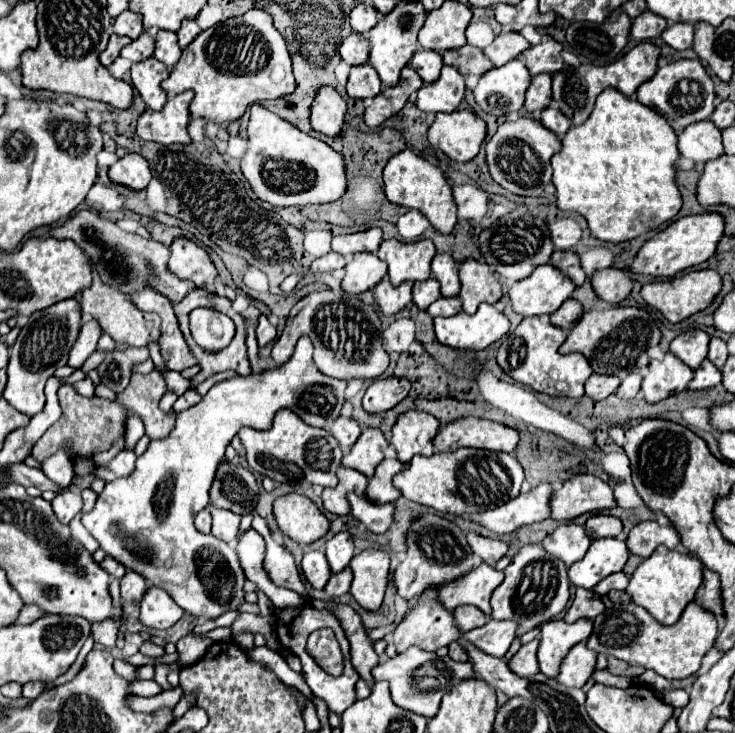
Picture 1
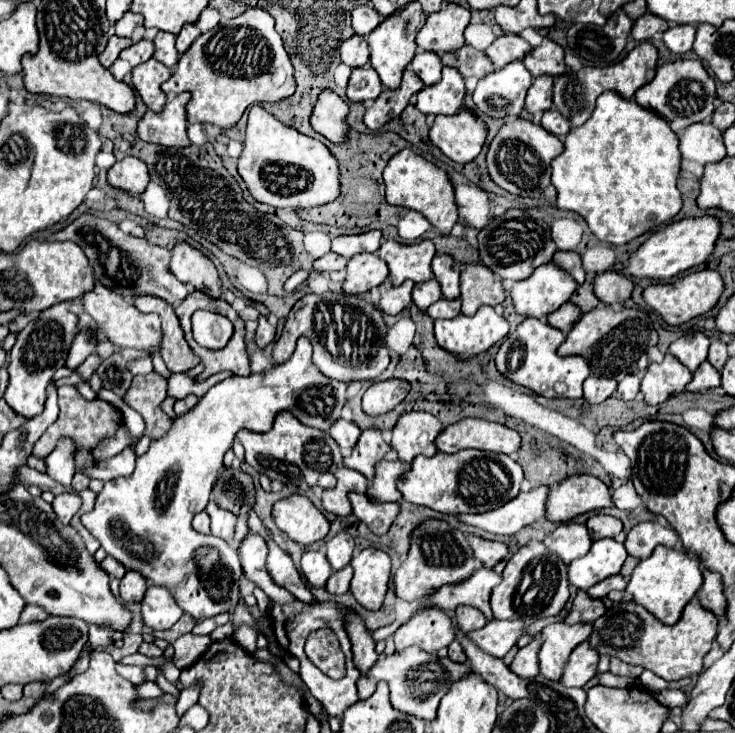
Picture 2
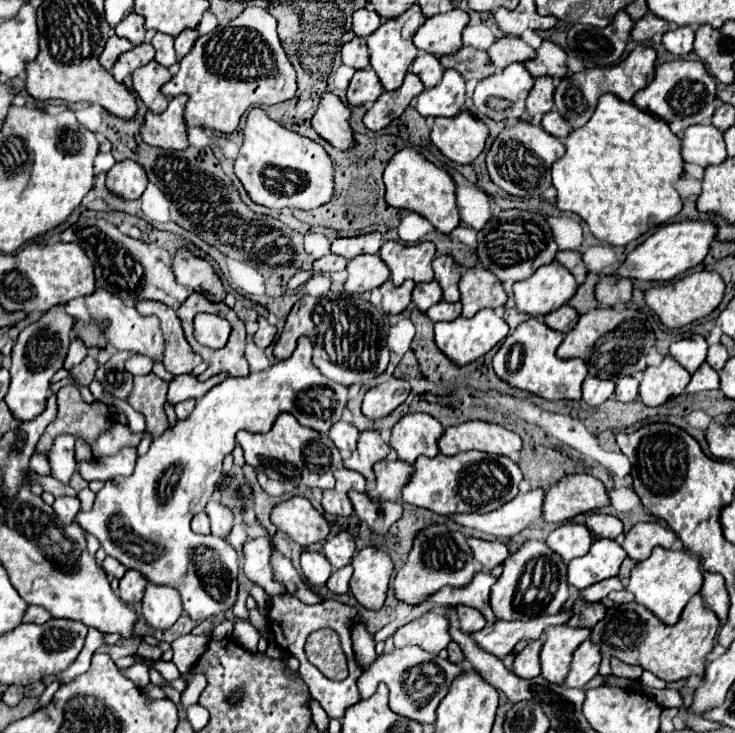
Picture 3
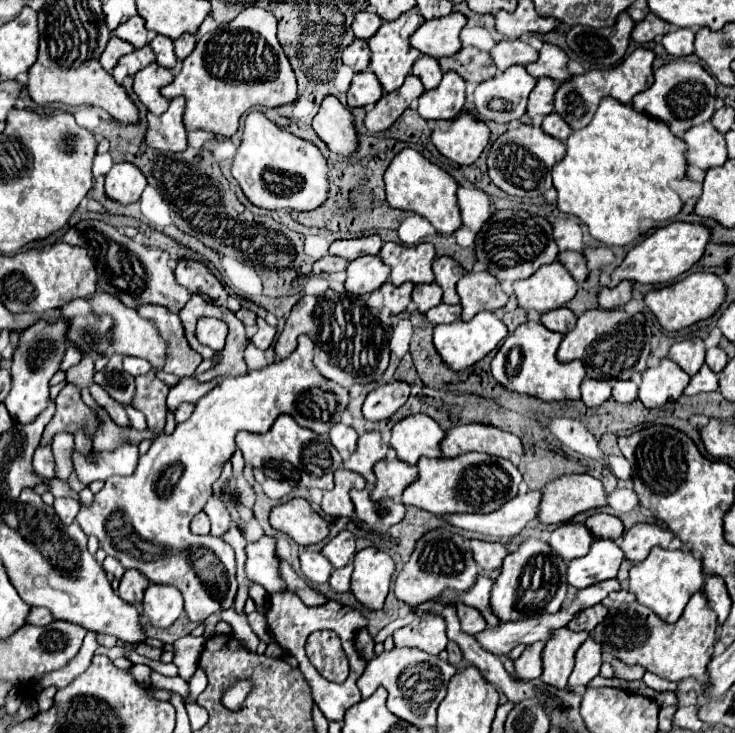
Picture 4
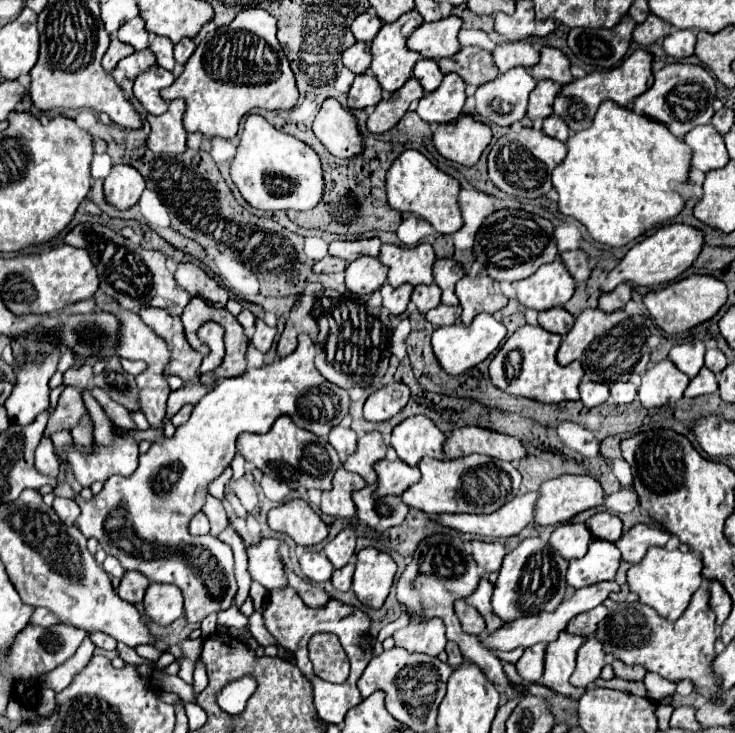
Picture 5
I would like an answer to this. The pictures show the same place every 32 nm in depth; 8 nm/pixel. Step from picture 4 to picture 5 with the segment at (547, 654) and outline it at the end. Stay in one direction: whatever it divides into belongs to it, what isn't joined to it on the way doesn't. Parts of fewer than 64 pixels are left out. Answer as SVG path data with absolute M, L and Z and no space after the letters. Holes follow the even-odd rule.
M562 632L558 640L548 644L546 652L546 666L542 684L546 688L552 688L554 692L560 692L562 696L568 696L572 700L580 700L584 690L578 690L570 684L570 676L576 666L576 652L582 646L582 636L572 636L568 632Z

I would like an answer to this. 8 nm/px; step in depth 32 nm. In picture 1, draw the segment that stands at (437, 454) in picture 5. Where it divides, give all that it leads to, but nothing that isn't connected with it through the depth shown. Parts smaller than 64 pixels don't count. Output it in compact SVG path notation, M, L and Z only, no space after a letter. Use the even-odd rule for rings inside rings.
M404 412L392 428L390 444L398 452L400 462L410 462L414 454L432 456L432 436L440 430L440 422L428 412Z

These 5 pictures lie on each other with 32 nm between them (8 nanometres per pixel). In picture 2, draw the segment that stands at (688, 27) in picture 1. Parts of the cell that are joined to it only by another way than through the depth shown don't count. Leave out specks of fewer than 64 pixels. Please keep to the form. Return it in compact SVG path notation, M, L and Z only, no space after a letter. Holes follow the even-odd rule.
M672 26L664 32L664 44L670 52L684 54L684 52L692 50L694 32L696 32L694 26Z

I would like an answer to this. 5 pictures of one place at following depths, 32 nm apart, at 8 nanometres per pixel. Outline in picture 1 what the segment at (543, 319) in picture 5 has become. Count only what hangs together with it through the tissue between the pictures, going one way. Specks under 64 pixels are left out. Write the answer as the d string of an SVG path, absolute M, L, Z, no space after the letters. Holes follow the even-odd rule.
M566 300L554 314L550 314L550 324L554 324L554 326L558 326L560 330L564 330L564 332L570 332L572 330L572 326L580 320L580 316L582 316L582 306L580 306L580 302L576 302L576 300Z

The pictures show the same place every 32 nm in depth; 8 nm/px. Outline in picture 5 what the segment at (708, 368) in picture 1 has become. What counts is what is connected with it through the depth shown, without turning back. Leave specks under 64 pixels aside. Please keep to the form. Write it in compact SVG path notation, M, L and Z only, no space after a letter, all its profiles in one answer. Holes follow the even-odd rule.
M702 368L702 370L698 372L698 376L690 380L684 396L686 396L686 398L694 398L694 396L702 396L702 394L714 394L716 390L718 390L716 376L714 376L708 368Z

